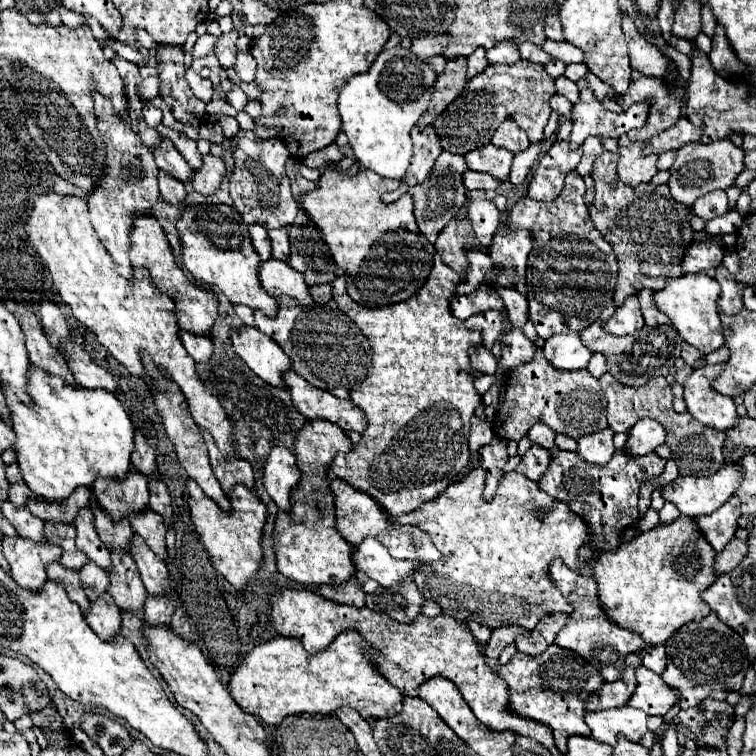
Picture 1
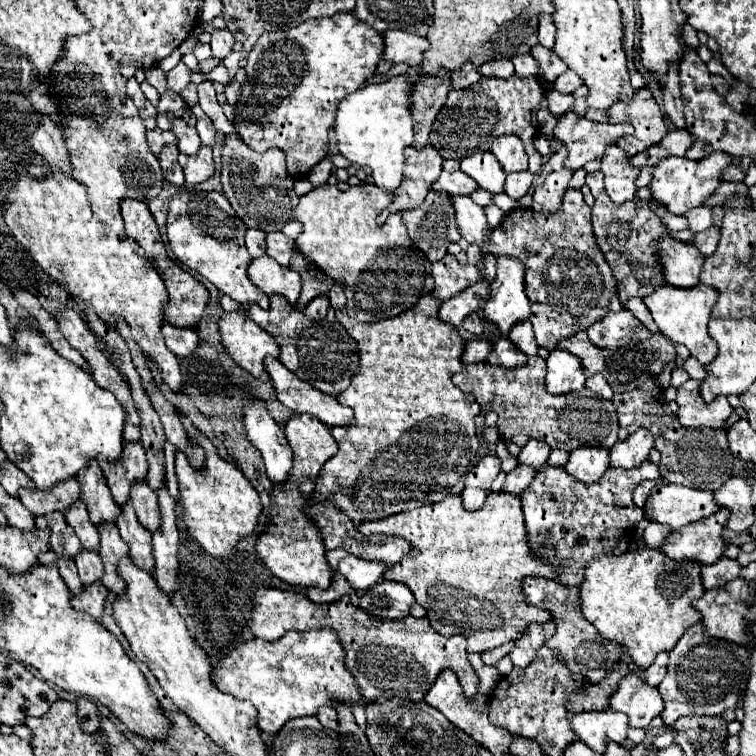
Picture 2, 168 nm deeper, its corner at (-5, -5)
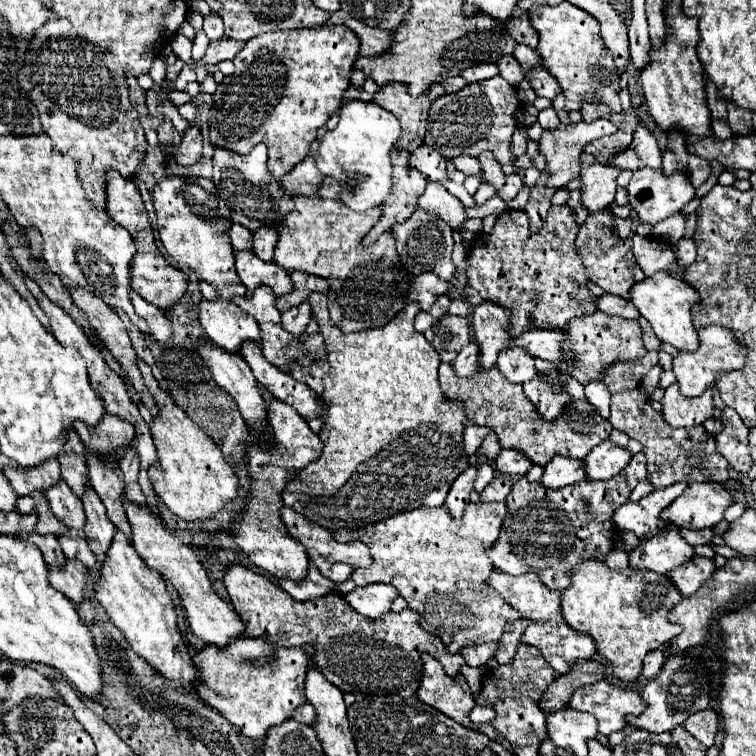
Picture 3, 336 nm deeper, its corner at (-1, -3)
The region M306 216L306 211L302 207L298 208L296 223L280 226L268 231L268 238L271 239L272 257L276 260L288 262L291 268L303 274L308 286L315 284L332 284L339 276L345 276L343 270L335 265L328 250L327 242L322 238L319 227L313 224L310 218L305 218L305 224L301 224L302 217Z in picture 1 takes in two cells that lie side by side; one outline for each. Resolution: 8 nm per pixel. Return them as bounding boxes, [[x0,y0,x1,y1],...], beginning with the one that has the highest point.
[[288,208,345,286],[268,226,290,262]]

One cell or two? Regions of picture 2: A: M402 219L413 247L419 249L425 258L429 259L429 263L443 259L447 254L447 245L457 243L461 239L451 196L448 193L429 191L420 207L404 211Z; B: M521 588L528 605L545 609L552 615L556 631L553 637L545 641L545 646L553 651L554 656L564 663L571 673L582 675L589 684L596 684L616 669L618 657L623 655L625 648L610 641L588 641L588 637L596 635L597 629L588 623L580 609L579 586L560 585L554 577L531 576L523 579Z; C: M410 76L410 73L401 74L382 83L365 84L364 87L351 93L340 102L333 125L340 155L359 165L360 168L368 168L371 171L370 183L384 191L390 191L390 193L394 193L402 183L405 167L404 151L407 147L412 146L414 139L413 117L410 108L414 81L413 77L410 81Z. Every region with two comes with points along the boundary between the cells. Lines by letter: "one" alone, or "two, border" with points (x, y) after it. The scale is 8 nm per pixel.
A: one
B: one
C: one

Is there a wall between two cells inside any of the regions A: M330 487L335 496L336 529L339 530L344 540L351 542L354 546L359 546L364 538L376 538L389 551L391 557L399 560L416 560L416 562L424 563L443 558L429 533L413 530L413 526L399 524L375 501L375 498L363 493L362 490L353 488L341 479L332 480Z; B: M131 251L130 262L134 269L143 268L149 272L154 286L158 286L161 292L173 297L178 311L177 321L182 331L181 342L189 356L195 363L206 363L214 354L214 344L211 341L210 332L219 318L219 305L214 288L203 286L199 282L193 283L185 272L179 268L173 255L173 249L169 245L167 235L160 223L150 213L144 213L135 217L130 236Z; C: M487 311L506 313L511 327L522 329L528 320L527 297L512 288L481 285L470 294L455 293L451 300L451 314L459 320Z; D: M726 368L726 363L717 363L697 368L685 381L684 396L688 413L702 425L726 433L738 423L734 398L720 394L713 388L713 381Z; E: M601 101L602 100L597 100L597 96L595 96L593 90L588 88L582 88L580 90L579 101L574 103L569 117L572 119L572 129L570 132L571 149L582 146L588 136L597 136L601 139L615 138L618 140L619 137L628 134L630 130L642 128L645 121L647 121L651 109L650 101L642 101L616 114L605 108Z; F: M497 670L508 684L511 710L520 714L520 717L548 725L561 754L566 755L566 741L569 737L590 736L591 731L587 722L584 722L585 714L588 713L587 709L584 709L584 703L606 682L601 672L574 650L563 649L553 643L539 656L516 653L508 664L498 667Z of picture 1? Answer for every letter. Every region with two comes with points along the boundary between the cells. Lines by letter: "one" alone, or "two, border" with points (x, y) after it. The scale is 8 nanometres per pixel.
A: one
B: two, border (182, 331), (185, 330), (197, 335), (209, 336)
C: two, border (492, 288), (498, 293), (505, 312)
D: one
E: one
F: one

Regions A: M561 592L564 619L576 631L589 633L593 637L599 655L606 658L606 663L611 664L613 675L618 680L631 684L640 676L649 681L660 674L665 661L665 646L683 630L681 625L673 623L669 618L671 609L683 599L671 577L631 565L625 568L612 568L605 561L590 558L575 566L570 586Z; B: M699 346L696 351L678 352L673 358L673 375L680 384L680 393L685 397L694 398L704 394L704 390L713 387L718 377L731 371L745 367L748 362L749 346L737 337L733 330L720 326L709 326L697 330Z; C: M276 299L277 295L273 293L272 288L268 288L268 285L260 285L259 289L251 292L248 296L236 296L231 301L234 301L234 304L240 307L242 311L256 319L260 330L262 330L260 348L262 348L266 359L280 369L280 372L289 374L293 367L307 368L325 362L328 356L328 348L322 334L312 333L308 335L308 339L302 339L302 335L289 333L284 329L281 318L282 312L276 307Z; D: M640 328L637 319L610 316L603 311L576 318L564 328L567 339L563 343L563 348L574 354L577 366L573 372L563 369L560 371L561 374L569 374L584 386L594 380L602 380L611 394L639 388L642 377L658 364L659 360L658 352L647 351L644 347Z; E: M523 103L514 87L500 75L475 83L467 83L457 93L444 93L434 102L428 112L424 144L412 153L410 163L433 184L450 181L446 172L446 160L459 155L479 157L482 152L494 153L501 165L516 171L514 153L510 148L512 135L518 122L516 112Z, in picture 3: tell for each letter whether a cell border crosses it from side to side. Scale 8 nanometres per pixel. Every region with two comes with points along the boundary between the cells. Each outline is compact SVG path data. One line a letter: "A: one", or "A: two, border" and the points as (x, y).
A: two, border (663, 649), (661, 647), (654, 648), (642, 659), (641, 675)
B: one
C: one
D: two, border (647, 351), (639, 358), (632, 360), (615, 360), (606, 367), (601, 374), (601, 379)
E: two, border (424, 144), (435, 148), (446, 159)

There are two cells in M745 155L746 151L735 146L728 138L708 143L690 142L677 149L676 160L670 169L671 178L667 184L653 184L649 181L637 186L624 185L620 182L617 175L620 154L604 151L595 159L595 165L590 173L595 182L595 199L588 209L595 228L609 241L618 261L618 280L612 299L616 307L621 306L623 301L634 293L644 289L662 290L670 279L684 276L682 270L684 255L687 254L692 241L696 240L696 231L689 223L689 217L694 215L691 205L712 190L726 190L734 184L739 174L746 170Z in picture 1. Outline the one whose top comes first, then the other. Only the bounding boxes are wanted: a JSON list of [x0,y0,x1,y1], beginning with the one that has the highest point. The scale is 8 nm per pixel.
[[667,138,746,206],[588,151,695,306]]

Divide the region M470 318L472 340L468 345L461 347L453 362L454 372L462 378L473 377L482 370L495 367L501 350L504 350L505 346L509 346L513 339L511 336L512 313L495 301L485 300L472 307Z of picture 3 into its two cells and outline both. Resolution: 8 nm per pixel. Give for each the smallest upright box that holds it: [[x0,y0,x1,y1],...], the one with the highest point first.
[[470,300,512,370],[453,339,483,378]]

